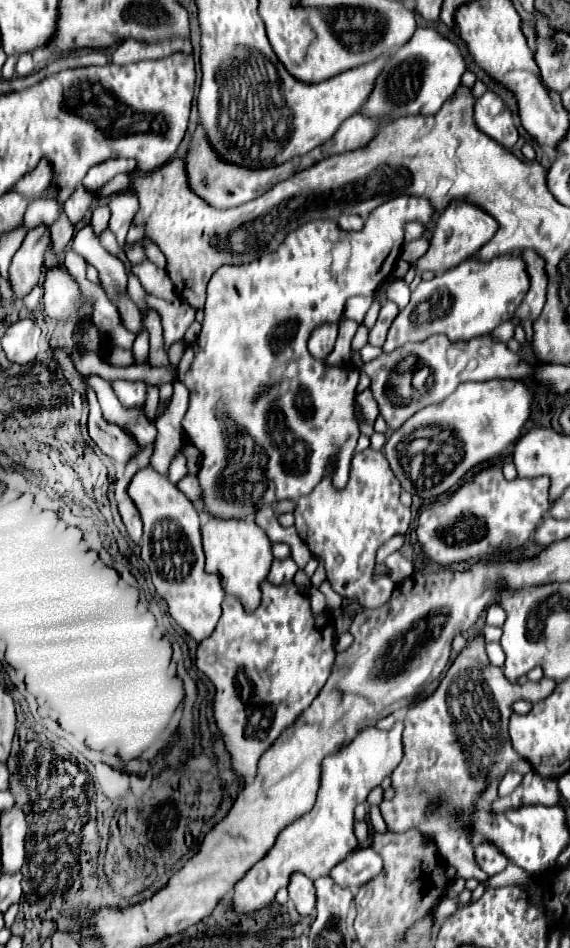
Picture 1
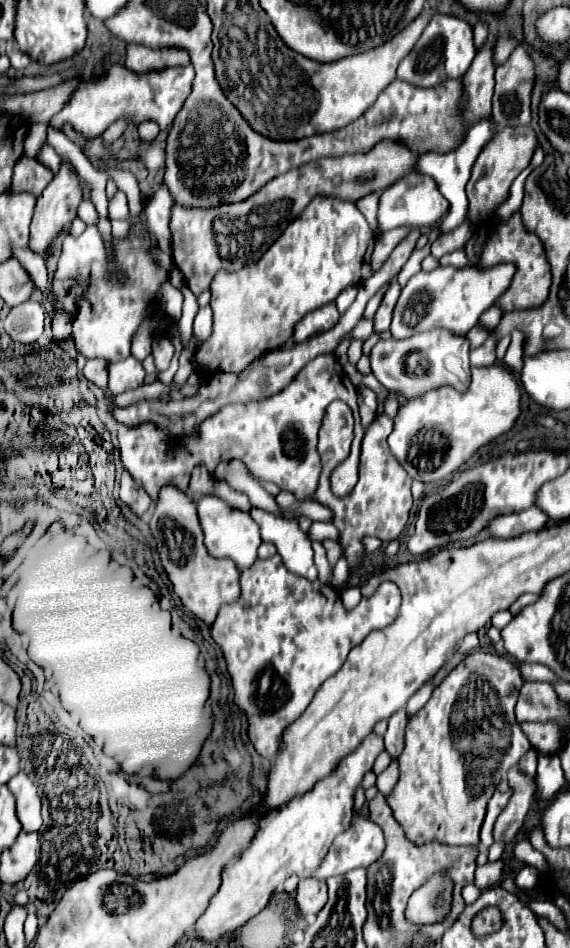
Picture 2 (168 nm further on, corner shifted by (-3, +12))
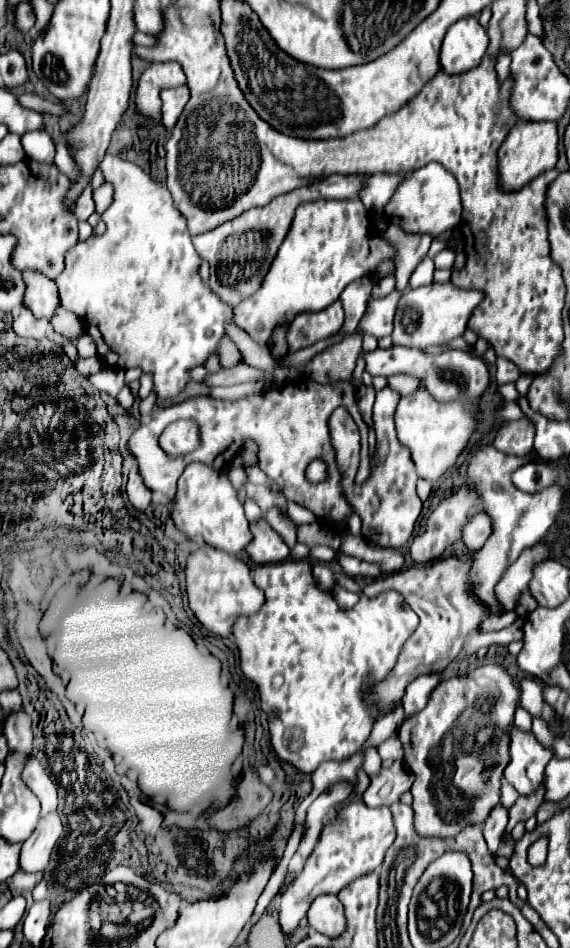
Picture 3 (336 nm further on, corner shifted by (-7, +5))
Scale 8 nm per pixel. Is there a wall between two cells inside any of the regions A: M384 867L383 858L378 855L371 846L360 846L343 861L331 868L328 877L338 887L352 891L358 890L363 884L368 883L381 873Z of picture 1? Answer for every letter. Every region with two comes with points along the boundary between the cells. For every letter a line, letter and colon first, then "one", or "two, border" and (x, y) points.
A: one

